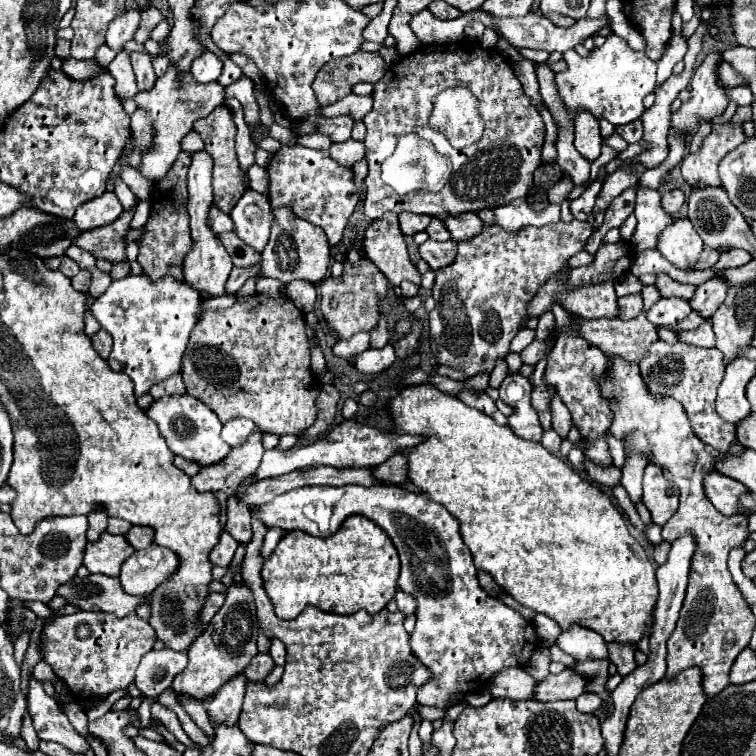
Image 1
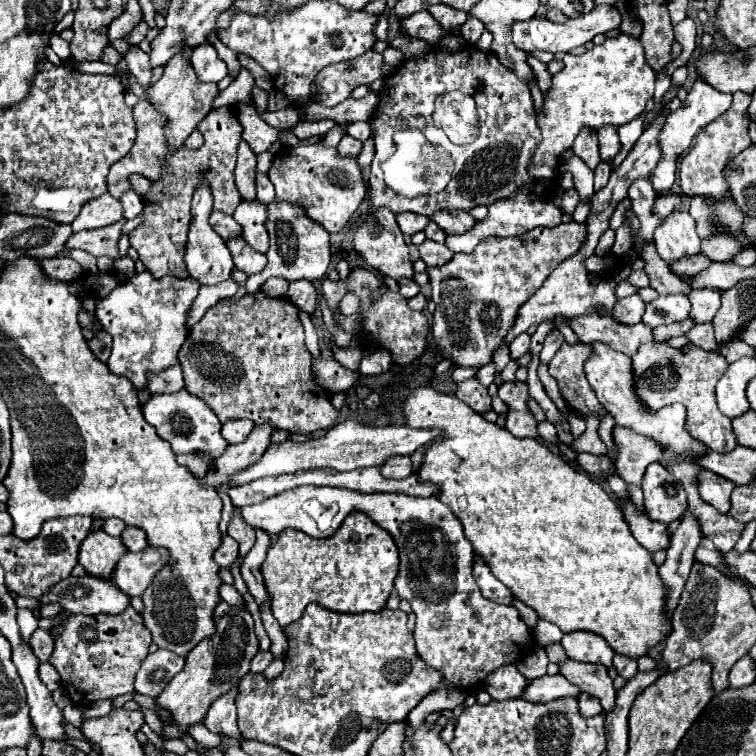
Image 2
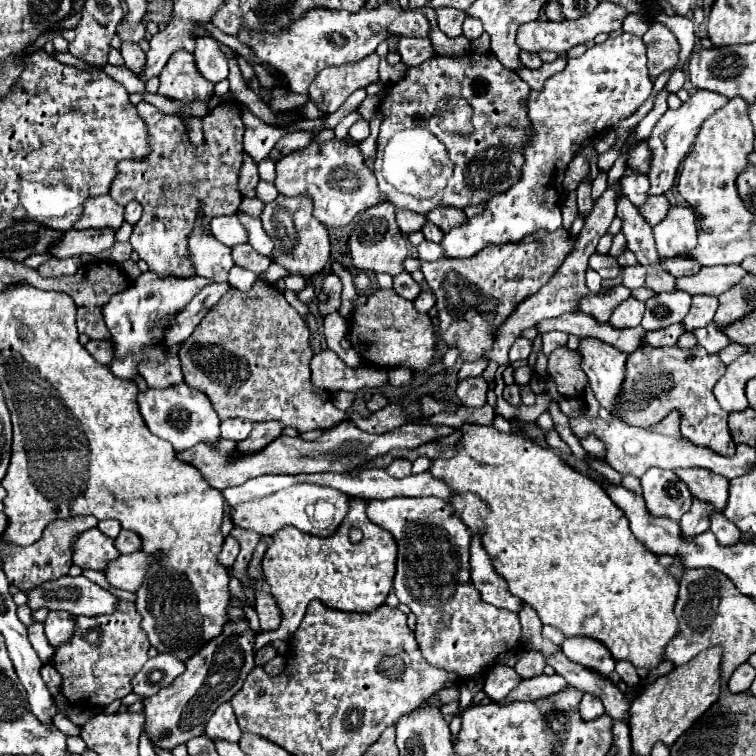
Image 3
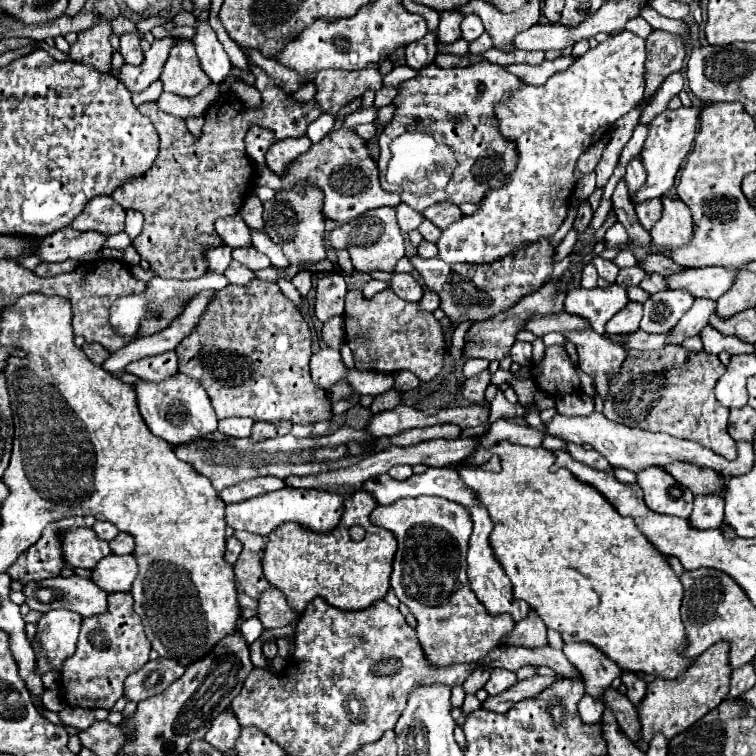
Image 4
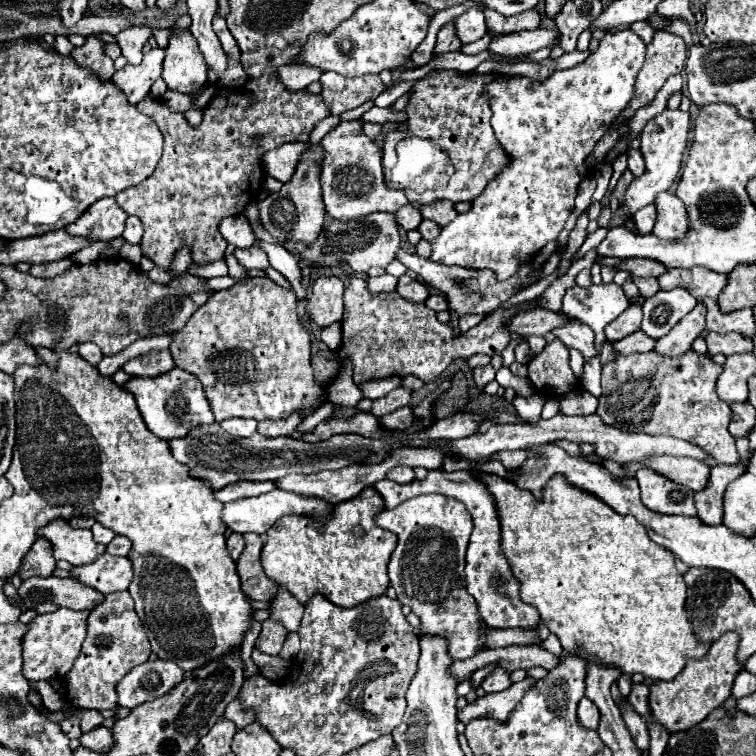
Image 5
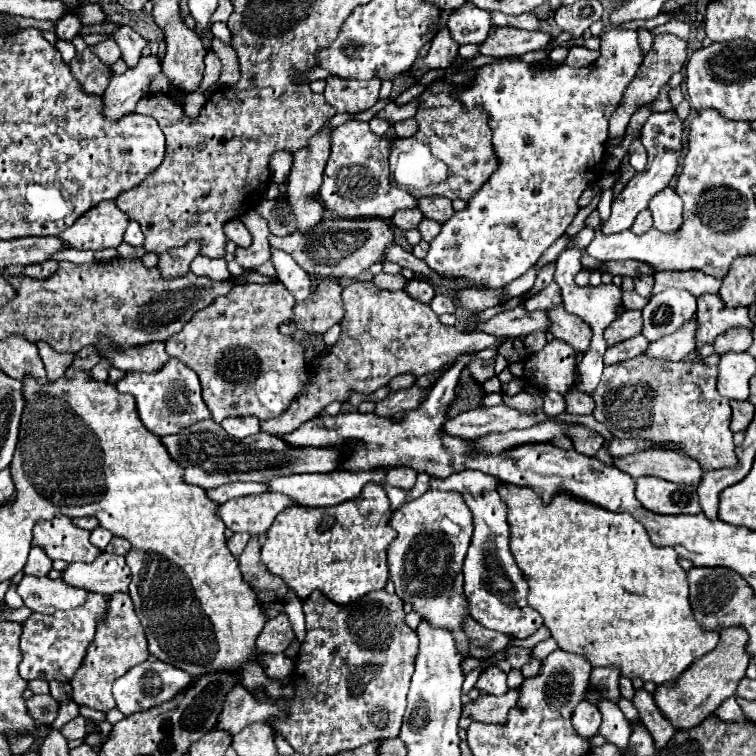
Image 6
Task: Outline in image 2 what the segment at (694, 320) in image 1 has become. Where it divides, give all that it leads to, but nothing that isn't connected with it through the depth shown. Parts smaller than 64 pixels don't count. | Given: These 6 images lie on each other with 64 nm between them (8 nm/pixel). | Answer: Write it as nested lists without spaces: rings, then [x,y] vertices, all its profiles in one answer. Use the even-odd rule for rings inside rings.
[[[688,318],[688,320],[682,320],[680,324],[668,324],[668,326],[654,328],[654,332],[652,332],[654,334],[654,342],[668,342],[674,336],[686,334],[692,326],[694,326],[694,322]]]

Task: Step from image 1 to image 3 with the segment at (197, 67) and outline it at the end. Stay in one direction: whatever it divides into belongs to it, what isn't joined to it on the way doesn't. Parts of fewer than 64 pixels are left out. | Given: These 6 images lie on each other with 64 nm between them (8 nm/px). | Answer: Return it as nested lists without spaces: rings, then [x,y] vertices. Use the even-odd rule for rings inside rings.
[[[198,36],[196,38],[196,66],[206,80],[214,84],[228,78],[228,60],[226,54],[220,50],[220,44],[212,36]]]

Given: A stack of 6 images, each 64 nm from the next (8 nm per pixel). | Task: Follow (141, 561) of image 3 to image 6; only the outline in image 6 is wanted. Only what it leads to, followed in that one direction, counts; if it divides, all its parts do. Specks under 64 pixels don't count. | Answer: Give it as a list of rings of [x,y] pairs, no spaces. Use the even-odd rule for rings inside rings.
[[[102,552],[90,564],[68,564],[62,570],[62,578],[68,586],[112,596],[116,592],[128,592],[130,568],[124,562],[124,556]]]

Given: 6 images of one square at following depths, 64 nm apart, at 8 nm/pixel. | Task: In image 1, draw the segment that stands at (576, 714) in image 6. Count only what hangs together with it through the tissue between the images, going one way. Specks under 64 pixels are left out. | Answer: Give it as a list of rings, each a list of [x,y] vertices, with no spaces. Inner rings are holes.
[[[584,692],[584,694],[576,700],[576,704],[578,704],[578,710],[584,712],[584,714],[594,714],[594,712],[598,712],[598,710],[602,708],[600,696],[590,694],[590,692]]]

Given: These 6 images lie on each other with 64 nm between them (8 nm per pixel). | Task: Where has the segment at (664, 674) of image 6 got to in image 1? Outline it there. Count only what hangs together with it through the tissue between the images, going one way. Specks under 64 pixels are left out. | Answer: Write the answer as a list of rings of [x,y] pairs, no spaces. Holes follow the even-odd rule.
[[[420,384],[420,386],[408,386],[404,388],[392,402],[390,402],[390,412],[394,418],[394,432],[396,434],[420,434],[426,436],[426,442],[418,444],[412,450],[404,450],[402,454],[408,456],[408,478],[434,502],[440,502],[448,508],[448,512],[460,520],[460,532],[464,542],[468,544],[472,556],[474,556],[474,564],[478,568],[484,568],[486,572],[490,572],[490,576],[494,578],[494,582],[498,586],[502,586],[510,596],[514,596],[514,600],[518,600],[522,606],[532,608],[538,614],[546,614],[552,620],[556,620],[560,624],[562,630],[568,630],[572,624],[590,628],[594,632],[598,632],[606,642],[618,642],[618,644],[630,644],[630,646],[638,646],[642,636],[650,636],[652,634],[652,608],[656,606],[656,596],[658,596],[658,588],[656,588],[656,570],[654,564],[648,564],[648,556],[644,552],[644,548],[636,542],[636,538],[630,534],[624,516],[618,512],[618,508],[612,504],[612,500],[608,498],[608,494],[604,494],[596,484],[588,482],[588,478],[584,478],[580,472],[576,472],[572,466],[568,466],[562,458],[558,458],[556,454],[548,452],[540,442],[530,442],[530,440],[522,440],[518,438],[508,426],[500,426],[496,424],[490,416],[482,414],[476,408],[466,406],[462,400],[444,394],[440,390],[436,390],[432,384]]]

